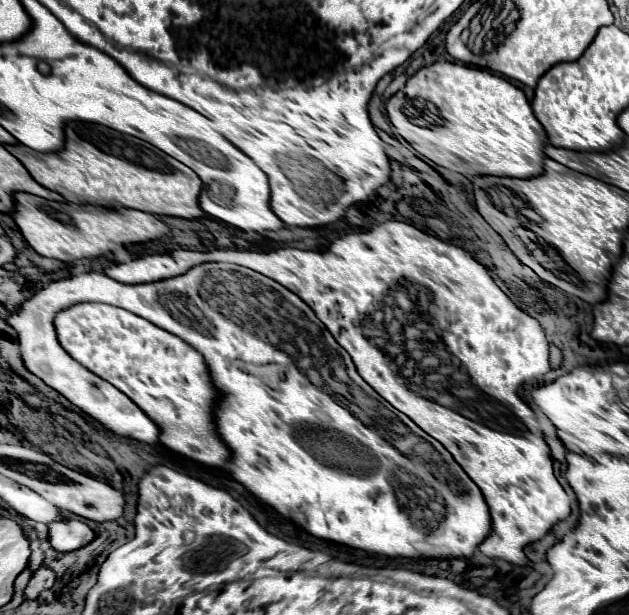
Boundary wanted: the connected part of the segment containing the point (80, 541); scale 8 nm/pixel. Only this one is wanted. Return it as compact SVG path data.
M68 517L68 521L52 521L52 525L46 527L50 531L48 533L50 545L62 553L74 551L94 539L94 531L78 517Z

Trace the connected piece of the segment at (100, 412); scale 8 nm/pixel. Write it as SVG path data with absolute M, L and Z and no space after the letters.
M88 271L48 283L6 317L6 323L18 335L24 367L66 397L100 429L146 445L154 445L158 441L156 425L144 417L144 413L132 405L124 393L78 365L60 347L52 325L54 315L76 303L106 303L122 307L148 319L160 329L178 335L182 341L198 349L206 359L214 385L220 393L224 393L220 397L216 417L220 437L232 451L228 473L250 495L272 507L278 515L290 519L290 509L302 513L306 521L300 523L300 529L308 535L366 553L410 559L472 559L476 547L490 535L490 515L480 489L460 469L442 443L424 433L416 423L408 421L404 413L396 411L382 397L376 397L376 393L372 393L372 389L368 389L368 385L358 377L352 361L338 361L338 373L316 381L316 371L296 369L296 361L288 357L288 343L274 347L274 343L266 343L252 335L250 329L246 333L246 329L240 329L236 321L220 317L220 313L216 313L216 309L212 309L212 305L208 305L196 289L168 293L168 301L158 301L158 293L154 297L152 285L124 285L100 271Z

